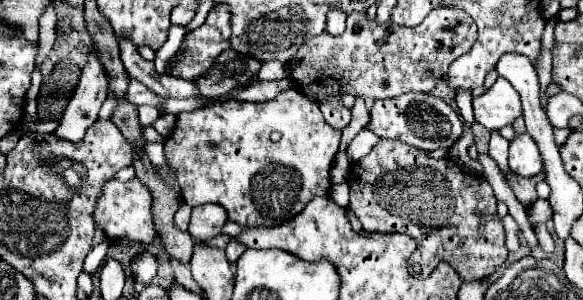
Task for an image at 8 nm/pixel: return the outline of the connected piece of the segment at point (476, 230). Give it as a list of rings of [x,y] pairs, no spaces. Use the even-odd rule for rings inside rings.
[[[382,140],[372,148],[368,156],[364,156],[356,166],[352,166],[350,178],[350,206],[354,216],[360,220],[362,228],[368,232],[380,234],[408,234],[420,246],[414,250],[412,264],[420,266],[420,276],[430,276],[430,272],[438,266],[438,262],[448,262],[460,276],[462,282],[484,280],[496,274],[496,270],[506,262],[506,234],[502,220],[496,220],[496,196],[490,184],[482,176],[470,176],[464,172],[452,158],[434,160],[426,156],[424,150],[402,144],[400,140]],[[476,212],[486,214],[490,220],[480,222]]]

